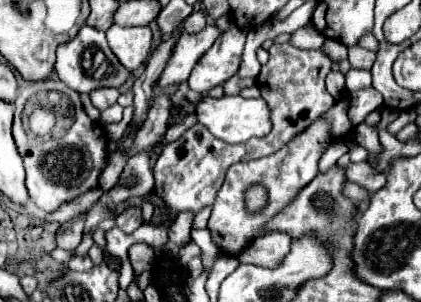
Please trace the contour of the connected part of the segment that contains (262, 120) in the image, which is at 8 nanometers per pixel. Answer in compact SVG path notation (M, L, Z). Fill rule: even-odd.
M222 96L222 98L204 98L196 104L198 122L202 122L216 138L228 144L242 144L248 138L262 138L272 130L270 108L264 98L242 98L242 96Z

